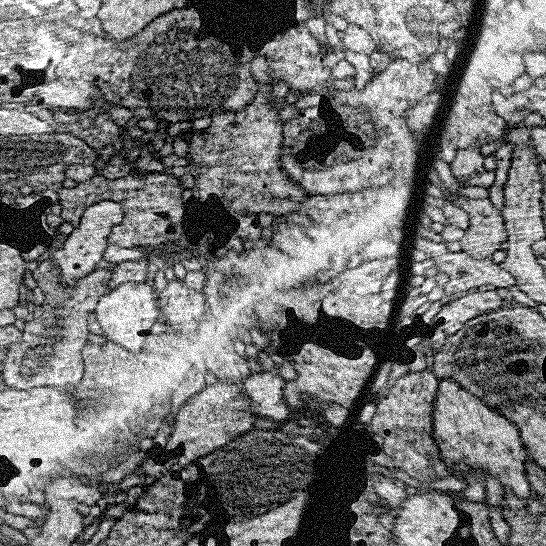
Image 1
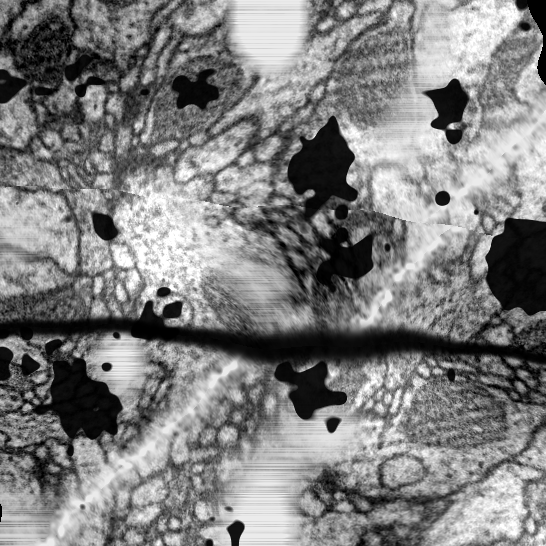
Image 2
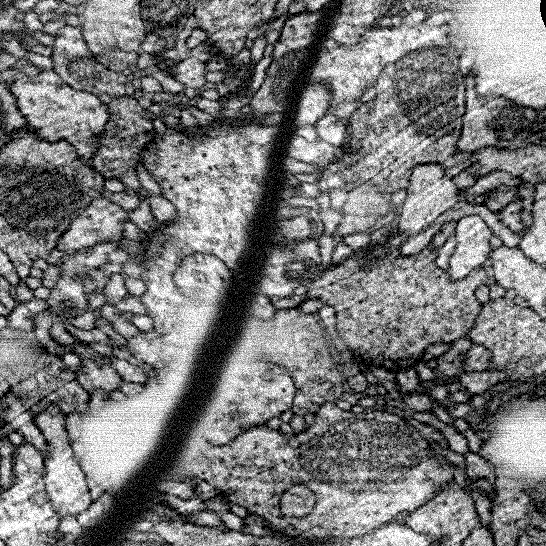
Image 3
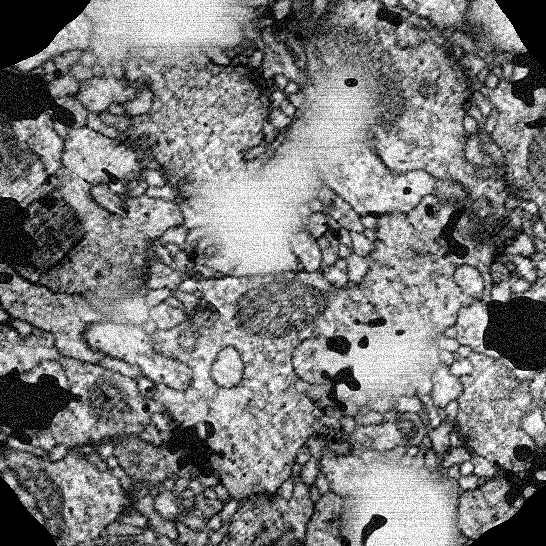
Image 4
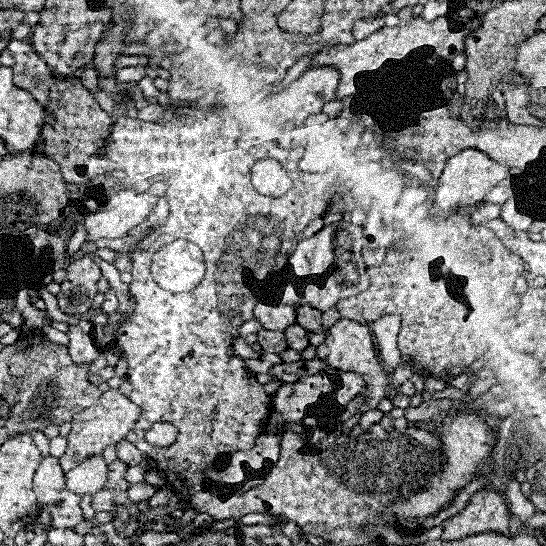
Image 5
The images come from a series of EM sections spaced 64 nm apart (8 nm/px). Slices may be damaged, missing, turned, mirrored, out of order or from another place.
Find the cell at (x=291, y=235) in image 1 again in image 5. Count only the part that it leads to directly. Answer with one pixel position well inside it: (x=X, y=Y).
(x=274, y=317)

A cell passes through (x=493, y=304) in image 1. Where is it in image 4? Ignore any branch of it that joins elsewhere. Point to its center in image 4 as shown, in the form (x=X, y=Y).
(x=348, y=475)

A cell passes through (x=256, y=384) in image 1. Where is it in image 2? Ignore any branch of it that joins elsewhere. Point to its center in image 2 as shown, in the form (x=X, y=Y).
(x=217, y=153)

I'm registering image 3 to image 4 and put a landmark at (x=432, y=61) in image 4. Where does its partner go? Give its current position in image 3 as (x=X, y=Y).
(x=321, y=521)

